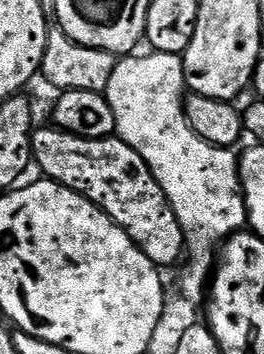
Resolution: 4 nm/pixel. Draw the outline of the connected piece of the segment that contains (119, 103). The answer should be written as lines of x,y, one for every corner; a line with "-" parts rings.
148,52
146,56
130,54
117,59
110,76
106,95
110,110
114,110
115,135
129,144
146,162
154,174
158,186
166,194
184,235
186,255
179,265
180,292
192,304
203,305
206,289
218,263
218,249
229,236
241,231
248,222
248,207
240,185
240,162
232,148
219,148
202,138
190,126
184,113
186,85
184,82
184,61
181,55
165,52

